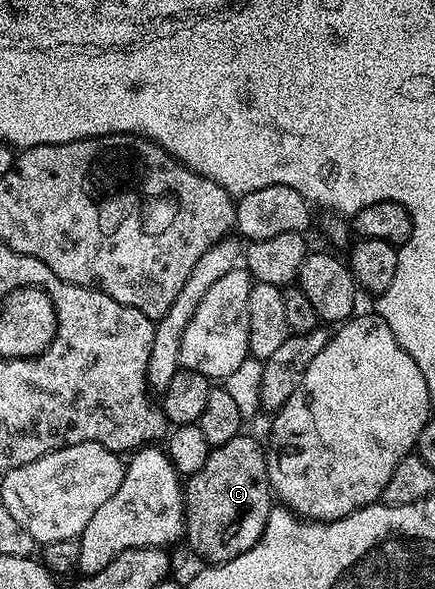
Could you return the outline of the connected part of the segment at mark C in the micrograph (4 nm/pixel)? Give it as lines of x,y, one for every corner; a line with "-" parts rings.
242,433
231,437
227,445
219,445
212,448
199,473
188,476
183,483
183,498
185,501
185,534
189,539
189,547
205,559
206,564
216,565
226,563
239,553
247,553
256,543
261,540
265,532
267,517
275,506
275,492
269,486
269,460
266,448
257,439
252,439
248,433

